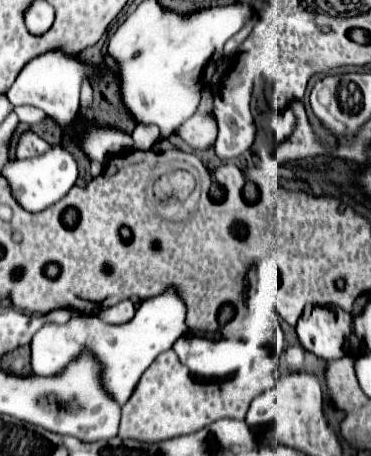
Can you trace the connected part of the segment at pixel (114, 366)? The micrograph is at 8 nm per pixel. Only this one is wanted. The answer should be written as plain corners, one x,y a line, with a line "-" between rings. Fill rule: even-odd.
168,287
164,289
164,293
142,301
134,319
124,325
106,325
98,317
76,317
66,325
44,325
30,343
30,363
36,375
56,377
82,351
92,349
94,359
102,367
100,379
104,391
122,407
130,399
130,393
134,391
134,385
142,377
144,369
160,353
172,349
174,341
178,341
178,337
184,337
186,333
186,303
176,287

